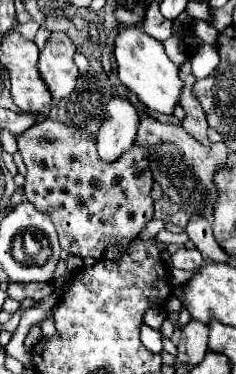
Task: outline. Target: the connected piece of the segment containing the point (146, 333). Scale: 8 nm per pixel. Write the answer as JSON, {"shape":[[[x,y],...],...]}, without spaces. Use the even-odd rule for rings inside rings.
{"shape":[[[143,324],[139,330],[141,330],[141,342],[143,342],[143,346],[145,346],[147,350],[159,354],[159,352],[163,350],[163,344],[161,344],[161,332],[157,332],[157,330],[153,330],[153,328],[145,326],[145,324]]]}

